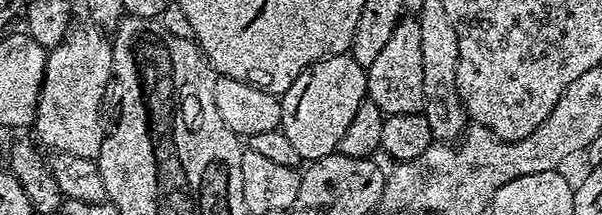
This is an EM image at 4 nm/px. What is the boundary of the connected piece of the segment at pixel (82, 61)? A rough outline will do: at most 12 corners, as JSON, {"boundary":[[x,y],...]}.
{"boundary":[[78,23],[48,49],[35,129],[96,160],[113,45]]}

